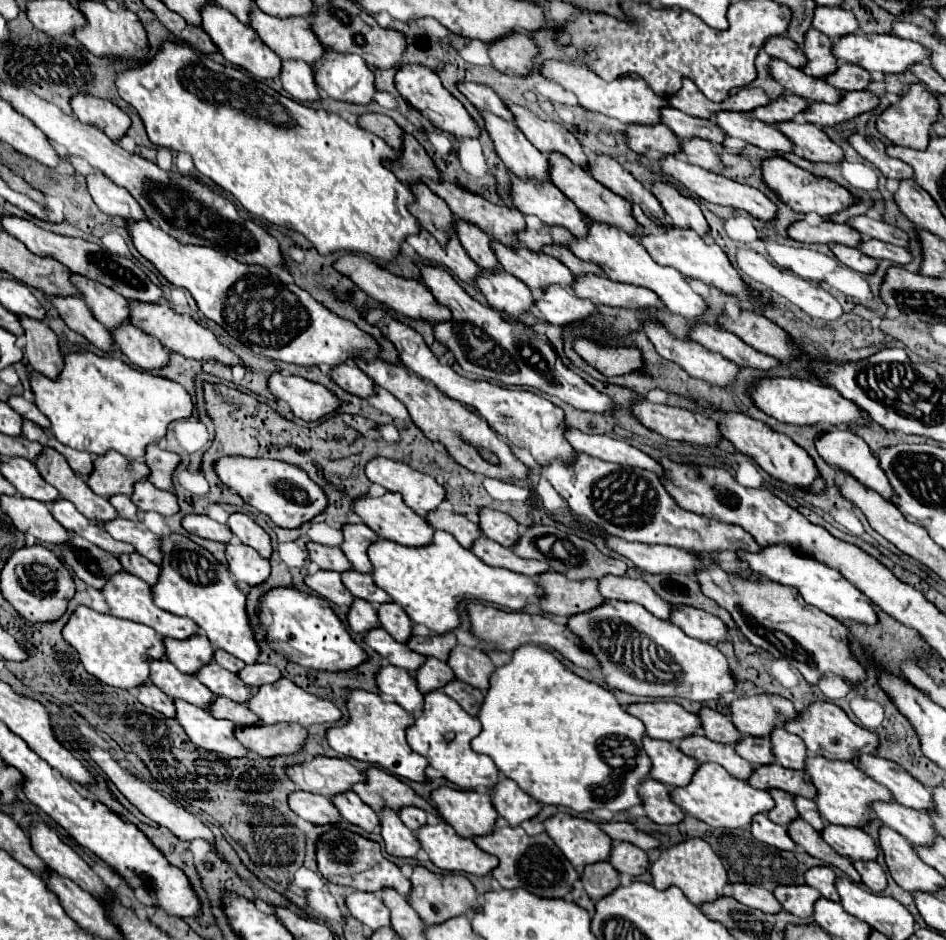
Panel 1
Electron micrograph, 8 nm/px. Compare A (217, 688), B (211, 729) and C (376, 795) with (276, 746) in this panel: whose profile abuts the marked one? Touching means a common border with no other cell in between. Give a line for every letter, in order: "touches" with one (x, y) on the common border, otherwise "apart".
A: apart
B: touches (238, 740)
C: apart

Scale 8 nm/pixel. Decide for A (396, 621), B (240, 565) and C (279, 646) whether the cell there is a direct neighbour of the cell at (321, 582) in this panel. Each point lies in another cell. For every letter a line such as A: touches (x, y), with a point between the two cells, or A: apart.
A: apart
B: apart
C: touches (323, 598)

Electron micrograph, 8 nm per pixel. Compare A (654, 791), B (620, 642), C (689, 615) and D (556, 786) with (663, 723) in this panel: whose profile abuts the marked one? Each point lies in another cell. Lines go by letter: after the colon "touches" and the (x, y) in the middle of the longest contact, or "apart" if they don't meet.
A: apart
B: touches (661, 698)
C: apart
D: touches (636, 717)

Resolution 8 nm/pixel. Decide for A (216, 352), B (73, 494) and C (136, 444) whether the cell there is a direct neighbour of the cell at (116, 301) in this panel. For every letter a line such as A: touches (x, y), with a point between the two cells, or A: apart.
A: touches (128, 310)
B: apart
C: apart

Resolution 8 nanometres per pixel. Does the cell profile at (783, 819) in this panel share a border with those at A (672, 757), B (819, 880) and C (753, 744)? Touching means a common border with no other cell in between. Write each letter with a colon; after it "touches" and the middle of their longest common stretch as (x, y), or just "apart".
A: apart
B: apart
C: apart

